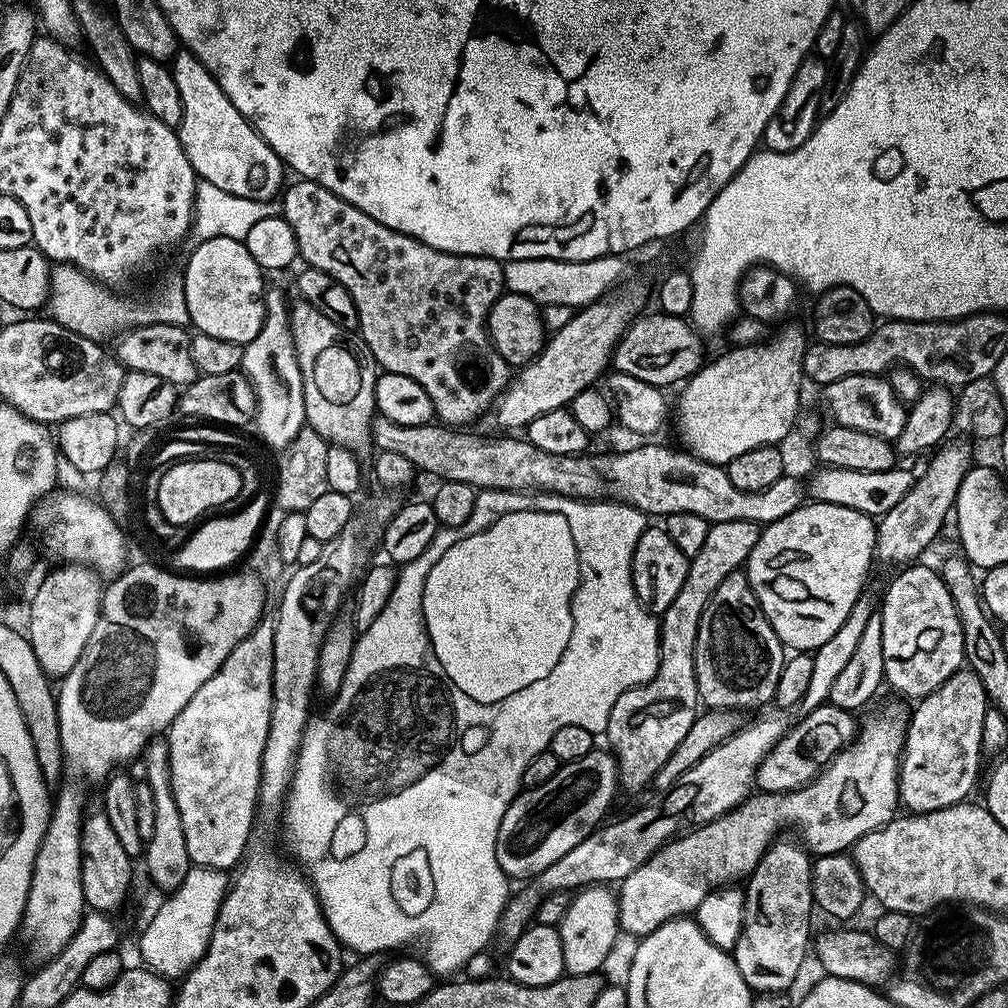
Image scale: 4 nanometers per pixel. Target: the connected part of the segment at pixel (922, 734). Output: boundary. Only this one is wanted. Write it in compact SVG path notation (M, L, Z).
M961 670L950 674L938 690L924 696L915 705L908 716L908 726L904 734L904 752L900 756L900 804L909 813L933 812L946 806L963 804L969 799L972 787L982 776L982 726L990 701L978 674L970 670Z

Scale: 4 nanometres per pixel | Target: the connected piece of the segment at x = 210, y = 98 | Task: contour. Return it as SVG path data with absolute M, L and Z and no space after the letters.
M177 51L170 61L178 95L182 98L182 122L178 129L180 144L197 177L214 182L218 190L242 198L273 201L285 187L286 165L280 155L270 147L248 119L226 98L222 86L202 66L193 52Z

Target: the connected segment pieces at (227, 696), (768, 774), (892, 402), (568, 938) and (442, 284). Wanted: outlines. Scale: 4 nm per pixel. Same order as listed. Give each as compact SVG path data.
M263 617L251 634L247 635L246 638L230 652L222 666L204 683L202 690L198 690L198 694L194 694L194 698L190 698L190 702L186 702L186 706L182 706L178 718L174 718L172 727L167 729L166 732L168 749L170 750L170 782L172 783L174 802L178 802L178 814L182 816L182 831L186 833L186 850L190 850L190 858L192 859L193 865L197 868L235 869L237 865L243 861L246 855L246 849L250 844L248 835L252 832L252 819L255 821L258 816L262 754L266 746L266 734L270 730L274 666L274 628L275 621L271 617Z
M826 703L789 728L762 758L756 771L755 787L761 792L793 792L806 786L823 768L831 764L839 752L856 739L858 720L853 713Z
M854 374L830 382L822 388L824 404L835 423L850 430L866 430L866 434L895 442L908 421L906 404L900 401L883 375Z
M589 886L573 895L570 906L558 925L562 938L562 958L567 975L581 976L600 972L616 944L616 932L621 931L618 918L617 893L608 886Z
M296 178L283 189L282 215L290 222L298 242L298 256L309 268L317 268L342 282L358 310L358 335L372 351L383 371L414 378L432 403L435 419L444 426L464 426L479 412L487 413L510 379L510 365L488 336L488 314L505 291L504 264L489 256L459 256L434 250L413 236L390 230L374 222L362 210L350 206L338 194L313 180Z

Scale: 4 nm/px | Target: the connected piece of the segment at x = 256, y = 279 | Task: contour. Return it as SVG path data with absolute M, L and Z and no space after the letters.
M219 236L199 241L195 247L188 256L188 265L182 269L186 310L191 327L202 334L210 334L210 338L226 338L226 342L235 344L250 343L254 334L262 330L264 321L265 273L258 266L258 262L250 258L250 250L246 250L242 240Z

